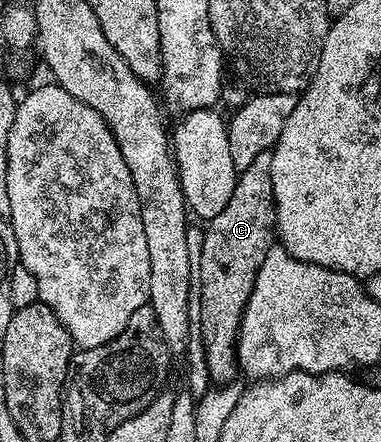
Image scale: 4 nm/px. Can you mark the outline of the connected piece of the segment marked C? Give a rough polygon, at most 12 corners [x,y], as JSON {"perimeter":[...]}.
{"perimeter":[[272,152],[205,222],[200,331],[211,382],[239,376],[238,328],[276,245]]}

